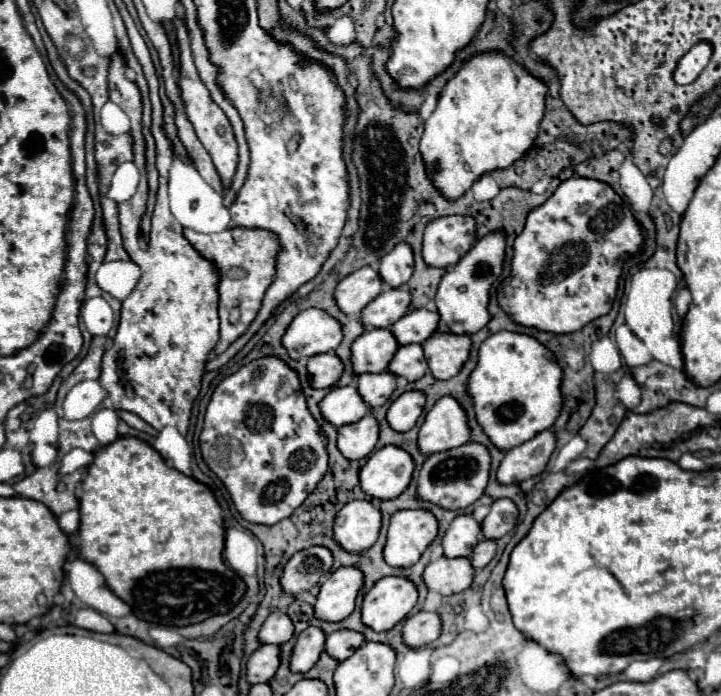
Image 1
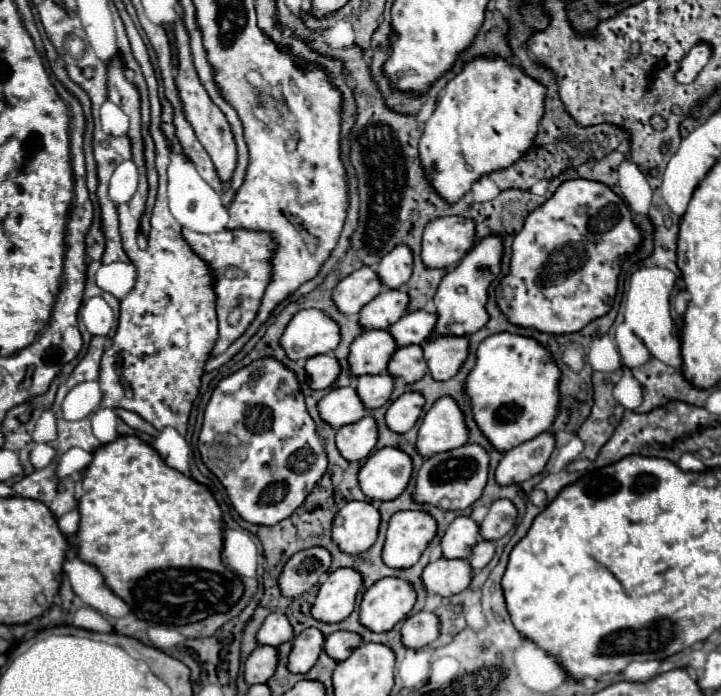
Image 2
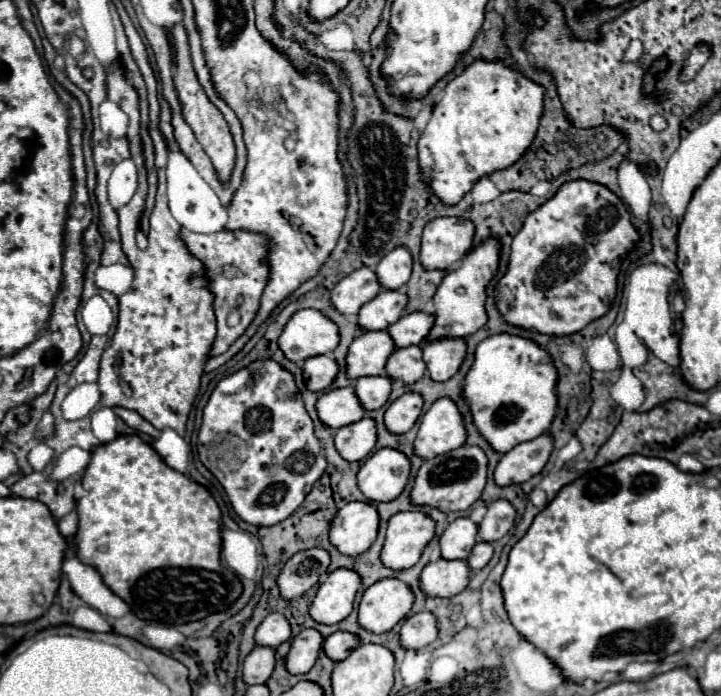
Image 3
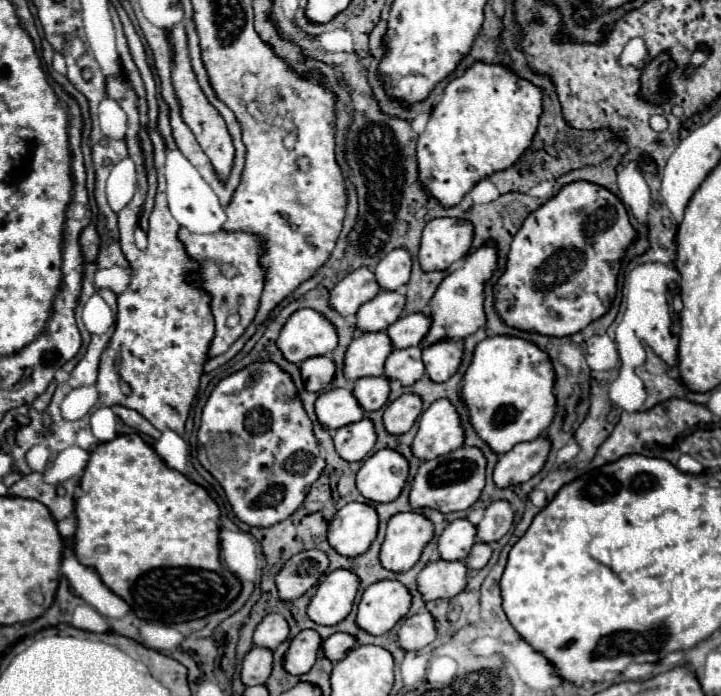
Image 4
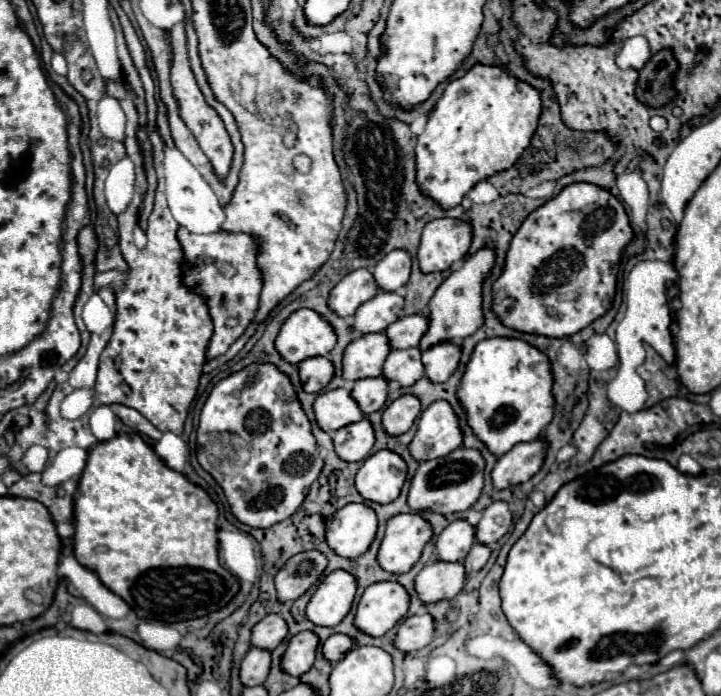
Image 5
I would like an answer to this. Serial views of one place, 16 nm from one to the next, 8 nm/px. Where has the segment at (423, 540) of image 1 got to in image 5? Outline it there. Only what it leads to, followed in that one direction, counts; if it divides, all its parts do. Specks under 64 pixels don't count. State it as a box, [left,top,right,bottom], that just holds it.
[378,514,432,574]

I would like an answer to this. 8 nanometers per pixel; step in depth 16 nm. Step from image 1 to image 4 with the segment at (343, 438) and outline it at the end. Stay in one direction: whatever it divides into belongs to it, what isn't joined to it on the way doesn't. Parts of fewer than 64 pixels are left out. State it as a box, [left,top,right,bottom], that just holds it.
[332,418,376,462]

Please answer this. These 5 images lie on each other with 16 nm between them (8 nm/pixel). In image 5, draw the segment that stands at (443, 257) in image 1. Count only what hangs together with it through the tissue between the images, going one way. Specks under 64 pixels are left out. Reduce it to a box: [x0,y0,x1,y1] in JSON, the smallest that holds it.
[418,218,472,274]

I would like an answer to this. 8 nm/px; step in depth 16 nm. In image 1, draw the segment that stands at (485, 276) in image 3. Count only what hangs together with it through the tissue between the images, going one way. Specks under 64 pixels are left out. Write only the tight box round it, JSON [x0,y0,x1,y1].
[434,232,504,334]

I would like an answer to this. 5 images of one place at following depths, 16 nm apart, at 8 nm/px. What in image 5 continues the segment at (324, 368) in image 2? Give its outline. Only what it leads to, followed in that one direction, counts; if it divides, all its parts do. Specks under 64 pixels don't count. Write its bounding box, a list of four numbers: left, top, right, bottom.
[298,358,334,392]

